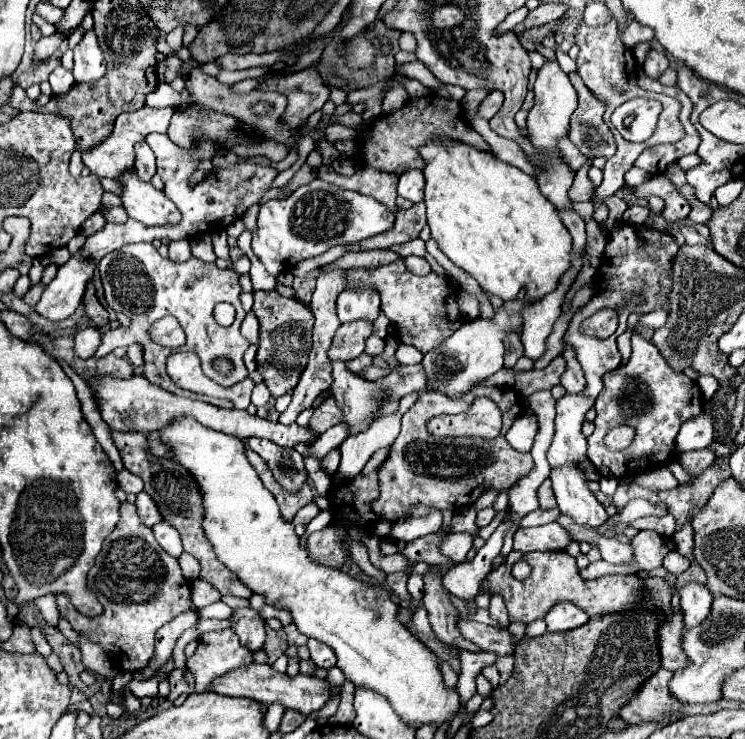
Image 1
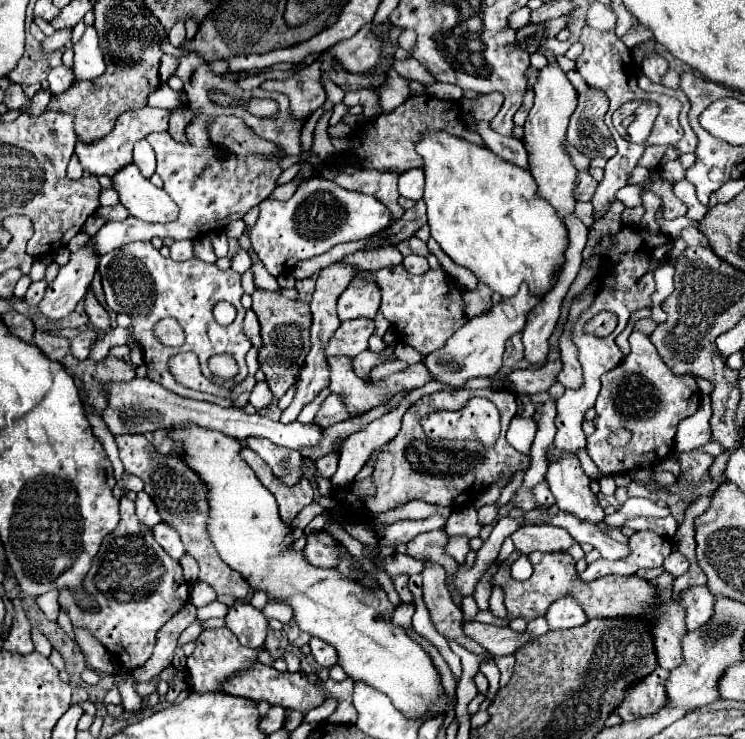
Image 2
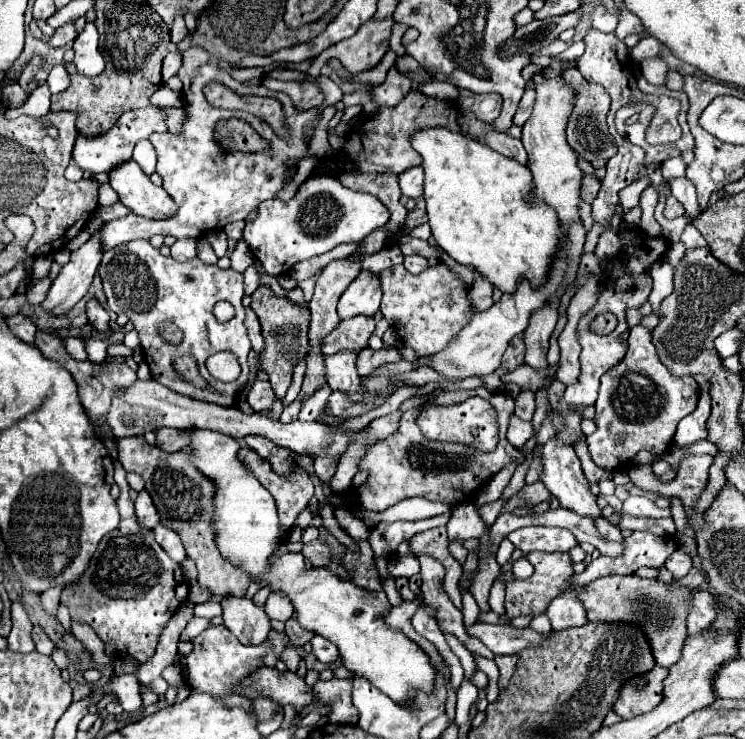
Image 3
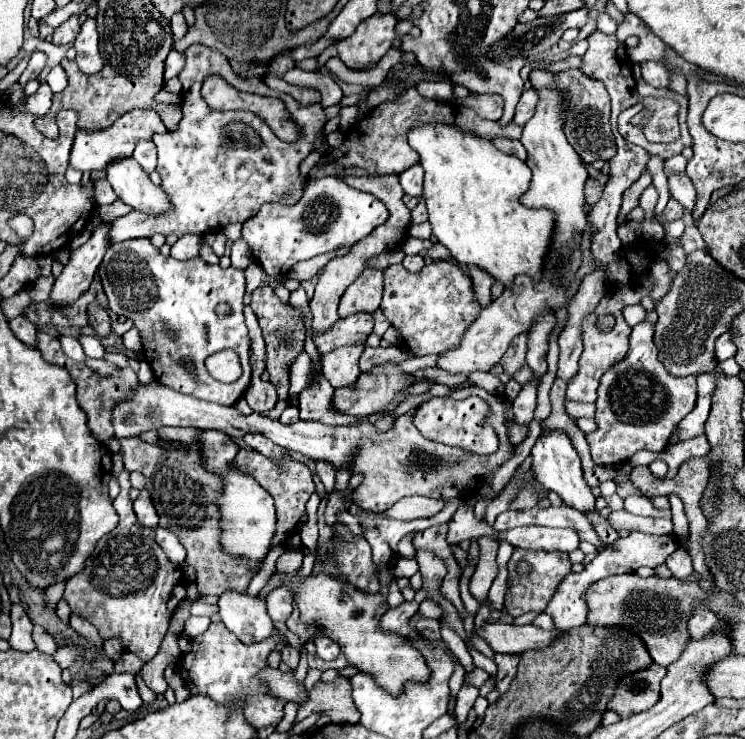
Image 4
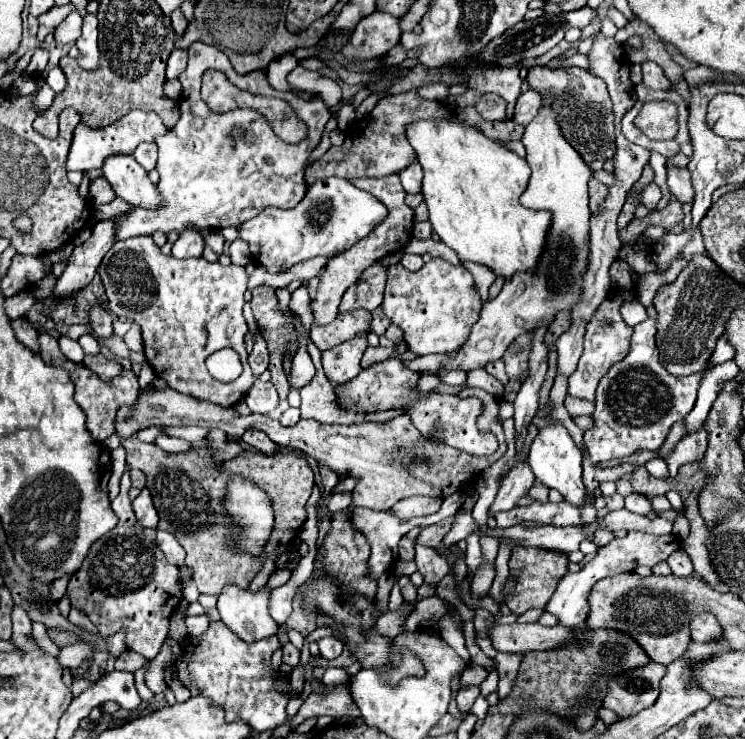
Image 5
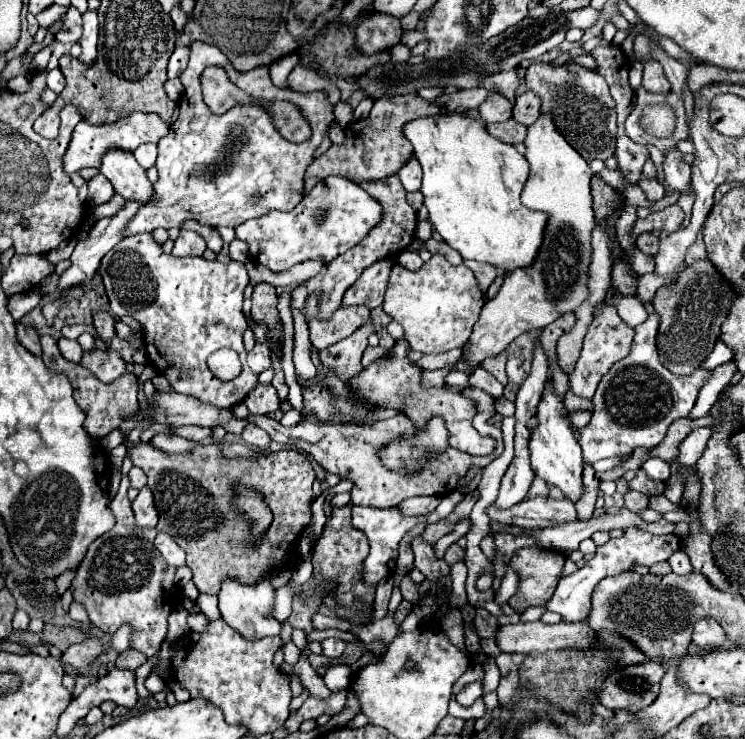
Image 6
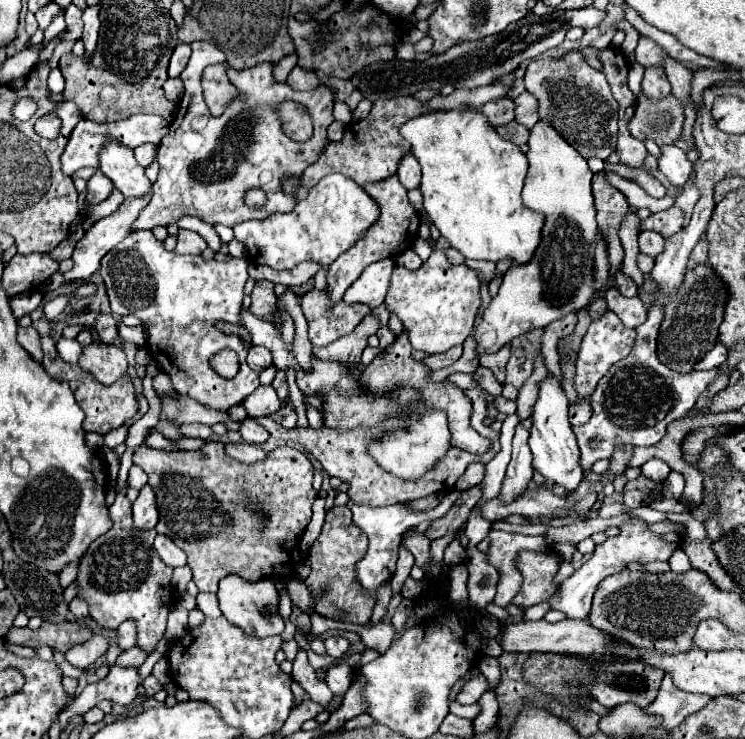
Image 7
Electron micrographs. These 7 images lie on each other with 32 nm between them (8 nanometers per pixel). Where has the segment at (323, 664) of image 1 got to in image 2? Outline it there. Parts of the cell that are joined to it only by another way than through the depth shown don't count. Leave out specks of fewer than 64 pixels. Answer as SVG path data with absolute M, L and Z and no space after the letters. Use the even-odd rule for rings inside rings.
M312 638L310 648L312 648L312 656L316 658L316 662L322 664L324 668L330 668L330 666L334 666L338 662L336 650L332 650L328 642L324 642L320 638Z

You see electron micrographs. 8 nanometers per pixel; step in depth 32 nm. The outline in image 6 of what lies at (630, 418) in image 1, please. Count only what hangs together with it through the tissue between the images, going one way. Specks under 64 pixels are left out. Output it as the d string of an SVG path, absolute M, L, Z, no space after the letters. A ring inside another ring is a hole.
M652 312L644 324L636 326L630 354L616 362L600 380L592 398L592 420L588 426L578 430L578 444L582 448L584 464L594 464L600 458L630 454L636 446L654 448L666 436L666 428L674 420L686 418L690 414L700 388L712 376L708 370L694 370L690 376L678 376L664 368L656 350L658 324L660 314Z

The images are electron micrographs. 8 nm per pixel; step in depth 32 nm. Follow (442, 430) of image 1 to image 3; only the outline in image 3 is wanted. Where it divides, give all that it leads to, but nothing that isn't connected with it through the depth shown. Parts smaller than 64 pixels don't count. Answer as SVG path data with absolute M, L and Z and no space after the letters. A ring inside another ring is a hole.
M468 398L460 404L428 404L420 410L416 424L428 436L428 440L450 442L450 444L468 444L472 448L480 448L480 452L492 452L496 448L498 430L496 430L496 412L482 398Z

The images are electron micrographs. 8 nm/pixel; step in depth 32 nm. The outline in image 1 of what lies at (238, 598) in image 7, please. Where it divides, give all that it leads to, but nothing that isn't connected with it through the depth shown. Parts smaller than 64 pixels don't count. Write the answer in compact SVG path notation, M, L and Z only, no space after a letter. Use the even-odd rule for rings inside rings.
M246 606L236 608L234 614L228 618L232 630L238 634L240 644L250 650L260 650L266 638L266 620L258 614L258 610Z

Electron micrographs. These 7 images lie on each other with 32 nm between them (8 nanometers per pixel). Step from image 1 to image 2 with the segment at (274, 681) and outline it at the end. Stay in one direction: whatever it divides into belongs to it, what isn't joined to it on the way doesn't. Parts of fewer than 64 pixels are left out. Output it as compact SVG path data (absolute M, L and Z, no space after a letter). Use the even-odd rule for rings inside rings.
M254 664L254 668L238 674L236 678L232 678L230 682L224 684L224 692L228 694L236 694L236 696L244 696L244 698L252 698L252 700L266 700L270 704L282 704L284 708L292 708L298 710L302 714L306 714L308 710L320 706L324 702L324 694L316 688L318 682L308 682L304 674L296 672L278 672L272 666L264 666L264 664Z

